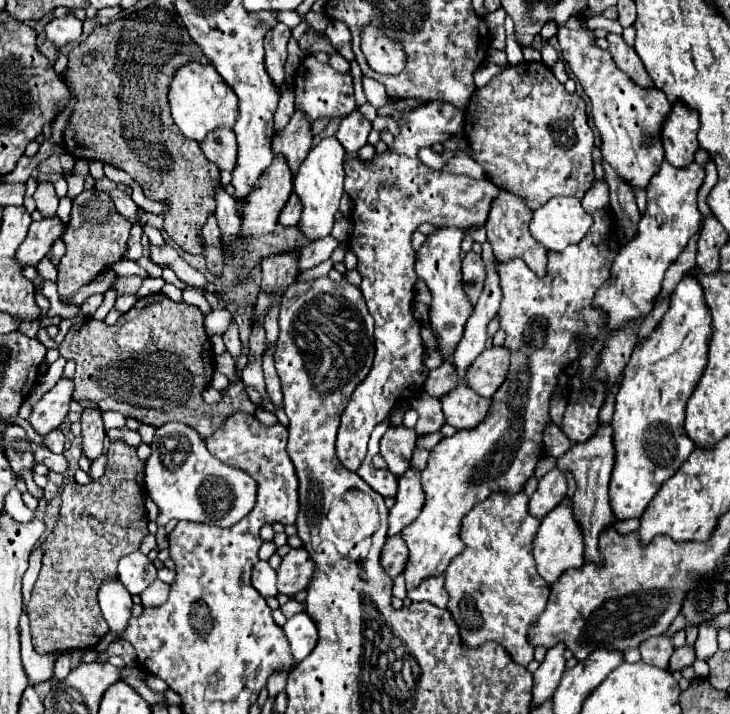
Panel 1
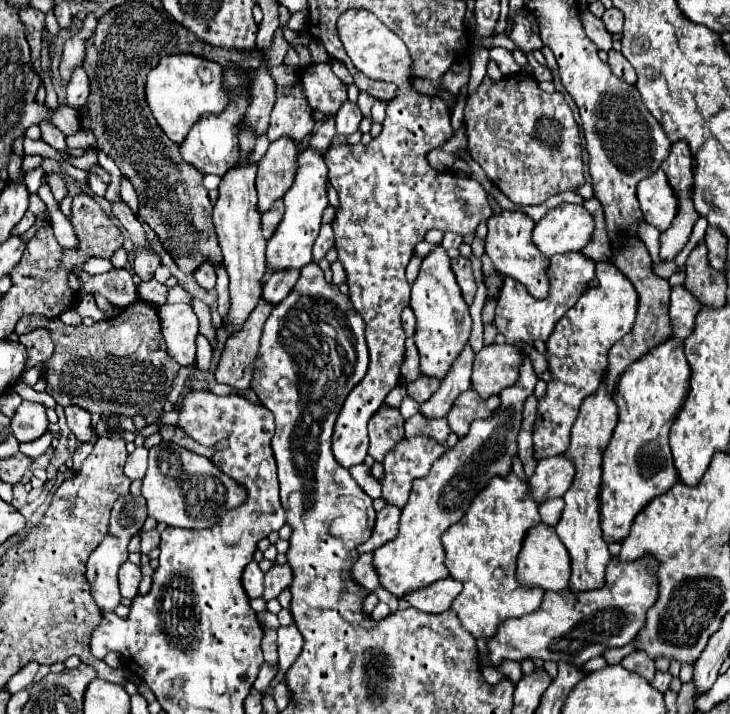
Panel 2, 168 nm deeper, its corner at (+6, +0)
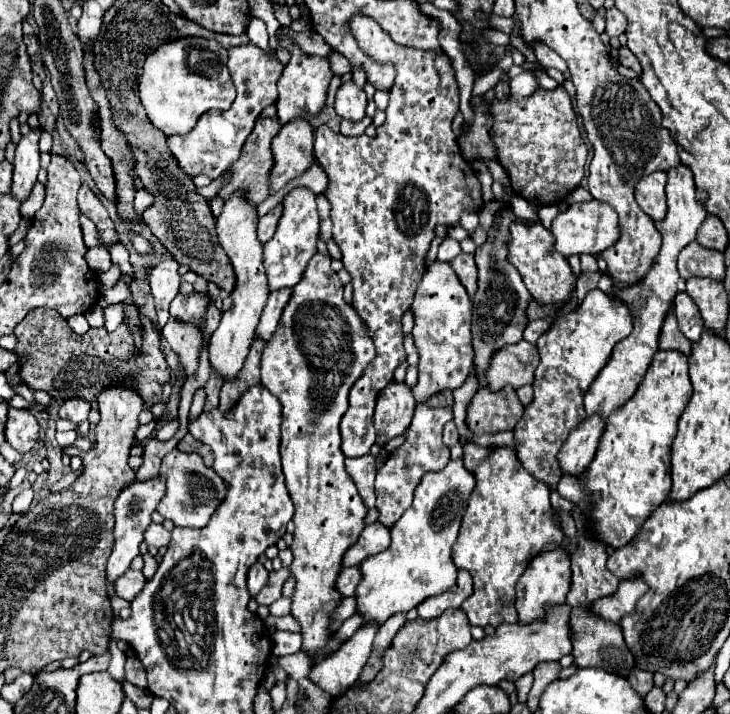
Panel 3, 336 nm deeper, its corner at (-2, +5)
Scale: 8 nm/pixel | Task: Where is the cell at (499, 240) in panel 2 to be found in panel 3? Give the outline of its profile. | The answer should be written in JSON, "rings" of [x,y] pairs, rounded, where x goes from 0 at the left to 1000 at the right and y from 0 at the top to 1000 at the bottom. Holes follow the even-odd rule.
{"rings":[[[740,308],[729,311],[726,317],[715,311],[699,314],[699,339],[696,339],[696,367],[707,373],[712,381],[723,409],[740,423],[740,426],[775,426],[784,415],[784,406],[789,401],[789,389],[781,378],[778,364],[759,353],[759,331],[742,317]]]}

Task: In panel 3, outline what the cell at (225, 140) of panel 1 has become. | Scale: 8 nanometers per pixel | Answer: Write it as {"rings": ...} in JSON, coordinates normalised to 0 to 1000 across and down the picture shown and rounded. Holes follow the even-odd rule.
{"rings":[[[348,62],[323,64],[312,70],[312,76],[315,76],[312,98],[326,129],[318,148],[310,157],[285,154],[282,160],[277,160],[271,174],[258,188],[233,190],[233,210],[244,224],[247,235],[260,246],[282,244],[288,249],[299,249],[304,241],[315,235],[315,227],[326,227],[332,216],[332,199],[337,199],[353,160],[367,146],[375,146],[381,137],[378,115],[389,98],[389,92],[381,84],[370,81],[362,70],[356,70]]]}

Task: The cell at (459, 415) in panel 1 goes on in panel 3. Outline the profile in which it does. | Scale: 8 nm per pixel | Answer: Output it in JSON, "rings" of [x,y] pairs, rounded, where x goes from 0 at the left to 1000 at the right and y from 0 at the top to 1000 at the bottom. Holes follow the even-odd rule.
{"rings":[[[658,541],[638,571],[638,597],[652,611],[704,602],[715,577],[718,569],[701,541],[690,541],[682,549],[671,549],[666,541]]]}

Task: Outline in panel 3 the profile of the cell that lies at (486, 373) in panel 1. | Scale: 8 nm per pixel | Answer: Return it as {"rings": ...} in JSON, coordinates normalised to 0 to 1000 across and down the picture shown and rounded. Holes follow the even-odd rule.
{"rings":[[[721,476],[679,490],[666,518],[666,538],[671,546],[704,541],[707,546],[718,538],[729,538],[734,513],[740,507],[737,487]]]}

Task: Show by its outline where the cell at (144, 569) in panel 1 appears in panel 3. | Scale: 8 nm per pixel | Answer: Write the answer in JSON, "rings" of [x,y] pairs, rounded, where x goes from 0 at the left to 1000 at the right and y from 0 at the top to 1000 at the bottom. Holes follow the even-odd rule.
{"rings":[[[173,798],[173,804],[167,804],[156,821],[159,821],[159,832],[164,838],[184,840],[189,835],[189,829],[197,824],[197,818],[200,818],[200,810],[192,798]]]}

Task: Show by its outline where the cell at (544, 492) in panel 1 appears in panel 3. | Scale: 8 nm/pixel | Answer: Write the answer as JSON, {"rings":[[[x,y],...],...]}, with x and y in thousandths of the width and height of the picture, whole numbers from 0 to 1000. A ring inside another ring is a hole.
{"rings":[[[822,583],[803,585],[792,599],[786,599],[778,616],[770,622],[764,633],[764,647],[770,664],[795,667],[800,664],[803,653],[811,647],[822,611],[827,605],[827,588]]]}

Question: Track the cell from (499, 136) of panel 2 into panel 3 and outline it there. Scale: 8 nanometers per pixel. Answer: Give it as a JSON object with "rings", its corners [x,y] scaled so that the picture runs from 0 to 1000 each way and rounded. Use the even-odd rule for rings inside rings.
{"rings":[[[764,120],[762,126],[732,126],[732,132],[721,137],[677,137],[668,146],[668,157],[674,165],[674,202],[682,213],[682,227],[696,241],[696,249],[701,255],[701,269],[712,272],[732,289],[748,289],[748,286],[764,286],[778,275],[800,249],[800,230],[805,218],[805,207],[795,190],[789,157],[784,151],[784,140],[778,129]]]}

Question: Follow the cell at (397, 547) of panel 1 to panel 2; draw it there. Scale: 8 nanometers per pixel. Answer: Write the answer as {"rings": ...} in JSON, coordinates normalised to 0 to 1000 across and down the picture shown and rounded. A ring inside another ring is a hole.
{"rings":[[[510,775],[493,777],[490,786],[482,791],[482,800],[479,800],[485,817],[499,822],[501,828],[512,828],[518,822],[518,808],[512,805],[512,797],[507,794],[507,783],[510,783]]]}

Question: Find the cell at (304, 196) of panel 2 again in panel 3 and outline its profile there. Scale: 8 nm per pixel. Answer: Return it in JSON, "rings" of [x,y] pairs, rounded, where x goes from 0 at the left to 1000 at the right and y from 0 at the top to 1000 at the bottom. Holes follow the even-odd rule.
{"rings":[[[403,263],[389,275],[389,297],[381,311],[378,328],[362,342],[362,373],[367,384],[370,406],[389,401],[403,401],[411,395],[419,370],[433,356],[433,342],[438,333],[438,303],[433,291],[433,272],[422,263]]]}

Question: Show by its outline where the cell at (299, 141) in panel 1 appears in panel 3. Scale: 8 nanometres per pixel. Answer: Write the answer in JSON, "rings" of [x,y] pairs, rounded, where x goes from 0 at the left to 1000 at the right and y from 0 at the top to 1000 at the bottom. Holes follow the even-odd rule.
{"rings":[[[384,50],[384,62],[397,70],[400,81],[392,90],[384,112],[381,112],[381,140],[378,140],[378,151],[381,151],[381,168],[384,174],[395,174],[403,165],[427,165],[433,162],[447,143],[447,129],[449,129],[449,115],[458,106],[449,87],[438,78],[422,78],[416,76],[411,67],[405,67],[392,50]]]}

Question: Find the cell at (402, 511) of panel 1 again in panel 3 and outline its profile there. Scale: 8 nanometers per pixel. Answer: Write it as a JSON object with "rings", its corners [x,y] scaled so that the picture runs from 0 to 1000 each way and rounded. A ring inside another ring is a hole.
{"rings":[[[512,731],[499,739],[490,759],[474,773],[471,793],[485,793],[501,784],[510,776],[518,776],[534,765],[534,739],[523,737],[521,731]]]}

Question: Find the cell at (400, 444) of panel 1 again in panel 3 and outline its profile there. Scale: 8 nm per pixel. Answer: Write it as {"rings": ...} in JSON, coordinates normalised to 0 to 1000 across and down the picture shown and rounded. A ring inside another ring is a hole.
{"rings":[[[537,535],[523,546],[515,563],[512,597],[515,597],[515,622],[526,627],[537,613],[553,608],[564,591],[570,560],[556,538]]]}

